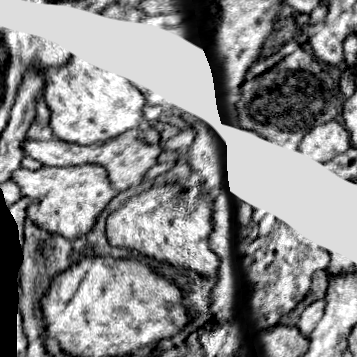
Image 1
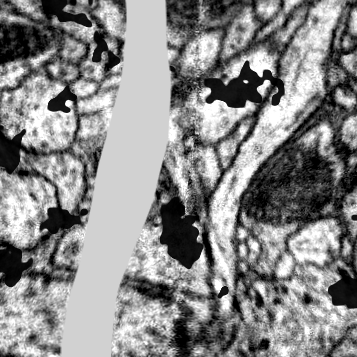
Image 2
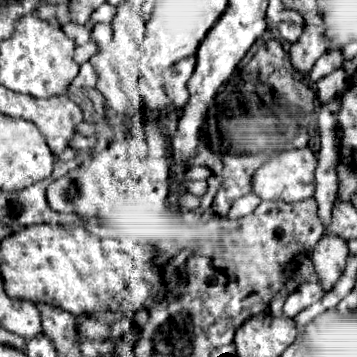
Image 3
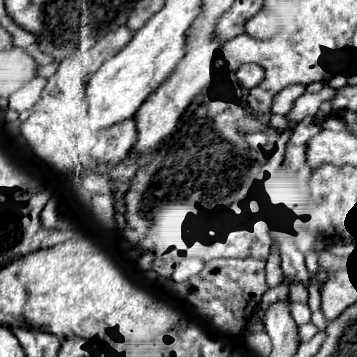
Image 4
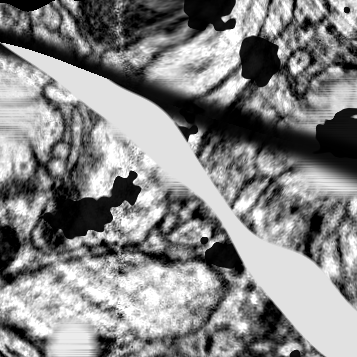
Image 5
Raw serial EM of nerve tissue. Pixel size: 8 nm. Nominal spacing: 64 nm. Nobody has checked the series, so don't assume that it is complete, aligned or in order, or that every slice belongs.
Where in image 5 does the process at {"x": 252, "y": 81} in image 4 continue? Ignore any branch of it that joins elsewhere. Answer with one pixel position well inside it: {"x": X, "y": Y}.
{"x": 298, "y": 62}

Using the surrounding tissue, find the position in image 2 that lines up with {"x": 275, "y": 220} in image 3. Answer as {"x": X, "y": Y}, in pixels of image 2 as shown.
{"x": 311, "y": 287}

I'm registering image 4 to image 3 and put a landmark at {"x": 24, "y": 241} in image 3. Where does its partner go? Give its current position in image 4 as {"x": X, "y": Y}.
{"x": 12, "y": 271}

